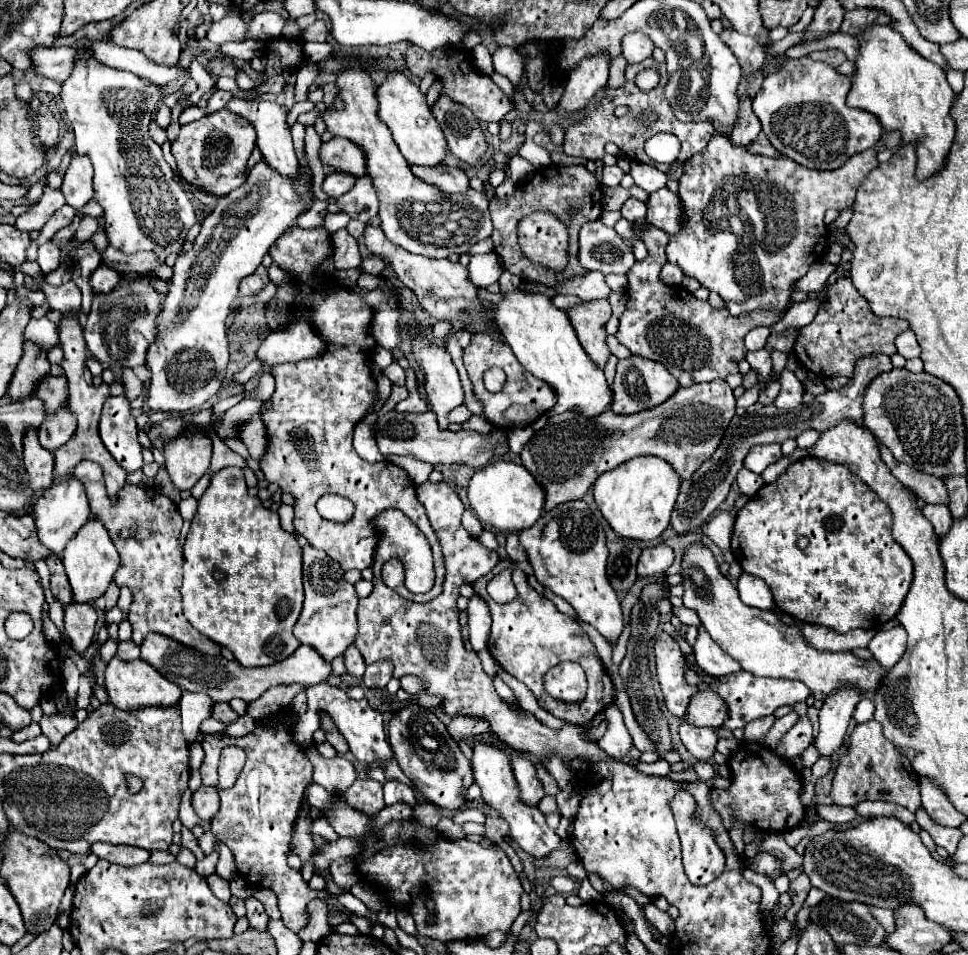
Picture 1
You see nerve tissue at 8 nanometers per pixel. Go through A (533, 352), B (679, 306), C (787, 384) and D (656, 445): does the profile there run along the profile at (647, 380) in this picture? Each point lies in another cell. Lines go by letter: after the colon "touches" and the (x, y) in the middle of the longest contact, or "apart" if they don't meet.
A: touches (613, 397)
B: touches (661, 365)
C: apart
D: touches (643, 410)

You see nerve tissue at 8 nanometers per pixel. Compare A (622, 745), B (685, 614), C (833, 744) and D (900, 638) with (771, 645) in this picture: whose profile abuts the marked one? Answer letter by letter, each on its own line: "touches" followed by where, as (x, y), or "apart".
A: apart
B: touches (695, 611)
C: touches (847, 685)
D: touches (880, 664)

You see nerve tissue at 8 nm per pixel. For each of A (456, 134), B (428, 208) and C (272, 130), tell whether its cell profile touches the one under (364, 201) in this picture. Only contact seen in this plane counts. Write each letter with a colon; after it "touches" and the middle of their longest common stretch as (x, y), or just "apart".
A: apart
B: touches (375, 192)
C: apart

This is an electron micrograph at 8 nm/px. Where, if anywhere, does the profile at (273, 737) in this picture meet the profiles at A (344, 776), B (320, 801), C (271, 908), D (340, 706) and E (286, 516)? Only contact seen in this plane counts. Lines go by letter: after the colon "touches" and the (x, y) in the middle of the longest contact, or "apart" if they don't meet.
A: touches (310, 762)
B: touches (304, 792)
C: touches (274, 893)
D: touches (296, 740)
E: apart

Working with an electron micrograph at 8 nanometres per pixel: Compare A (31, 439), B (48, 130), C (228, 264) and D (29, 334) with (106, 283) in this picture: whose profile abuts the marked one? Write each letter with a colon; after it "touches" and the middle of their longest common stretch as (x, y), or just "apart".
A: apart
B: apart
C: apart
D: apart

